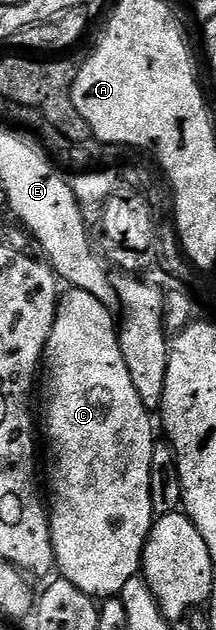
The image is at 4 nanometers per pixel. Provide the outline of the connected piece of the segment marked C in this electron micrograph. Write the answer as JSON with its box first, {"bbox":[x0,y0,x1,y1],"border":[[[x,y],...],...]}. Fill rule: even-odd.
{"bbox":[42,287,157,601],"border":[[[71,287],[59,296],[59,304],[55,307],[53,329],[49,333],[49,341],[43,350],[42,366],[47,371],[47,443],[51,446],[51,459],[55,462],[55,476],[51,479],[51,495],[49,491],[49,518],[51,521],[51,540],[55,554],[55,567],[62,578],[73,581],[81,593],[102,601],[120,594],[122,586],[130,578],[138,576],[143,566],[143,550],[151,532],[151,524],[157,516],[151,500],[151,466],[153,465],[153,449],[157,442],[157,427],[151,424],[152,412],[141,401],[137,389],[133,386],[133,377],[129,377],[129,365],[125,365],[125,357],[121,353],[116,316],[93,297],[93,293],[85,293],[81,289]]]}

